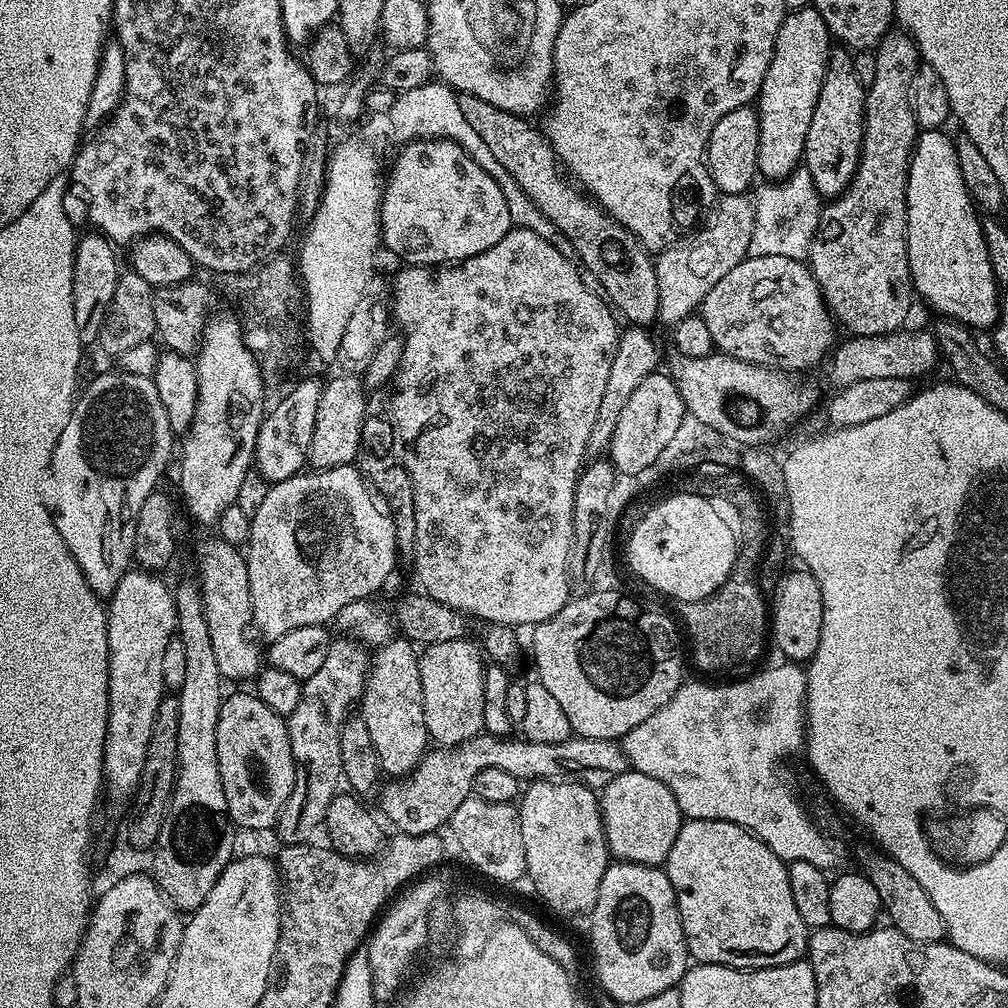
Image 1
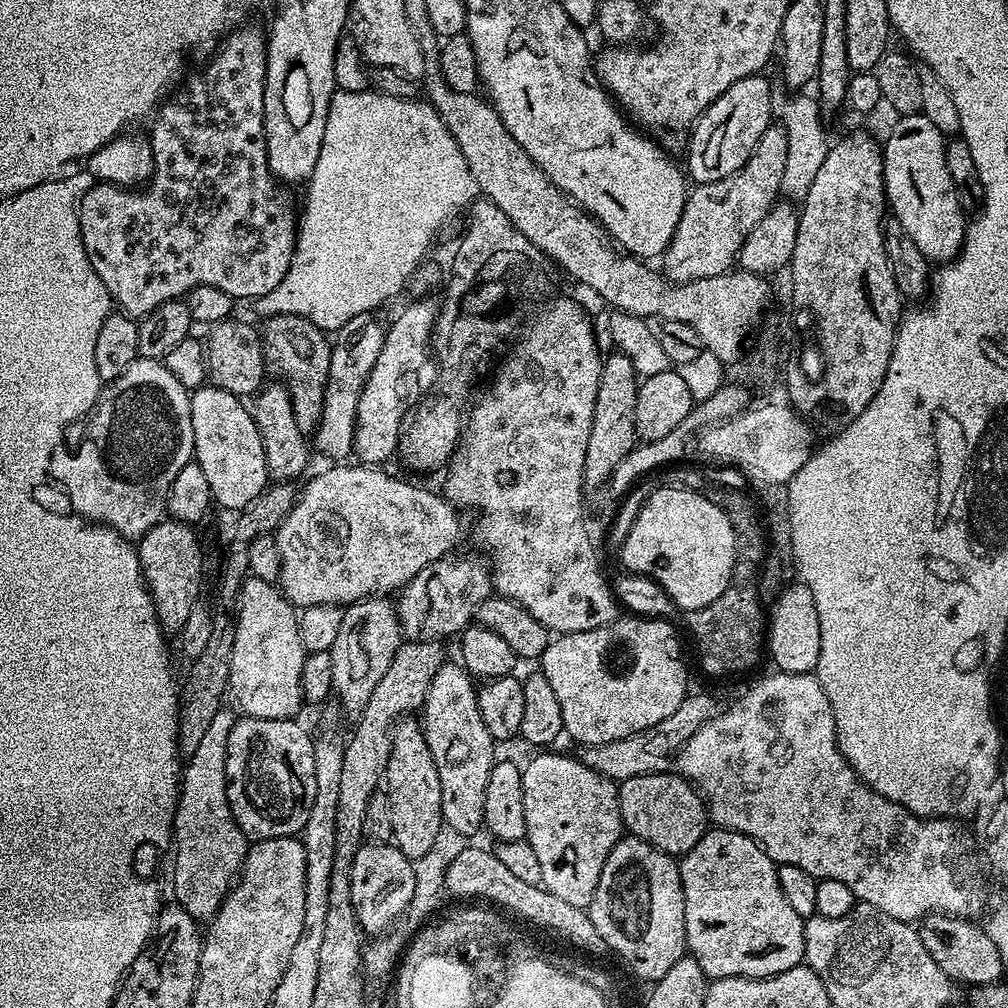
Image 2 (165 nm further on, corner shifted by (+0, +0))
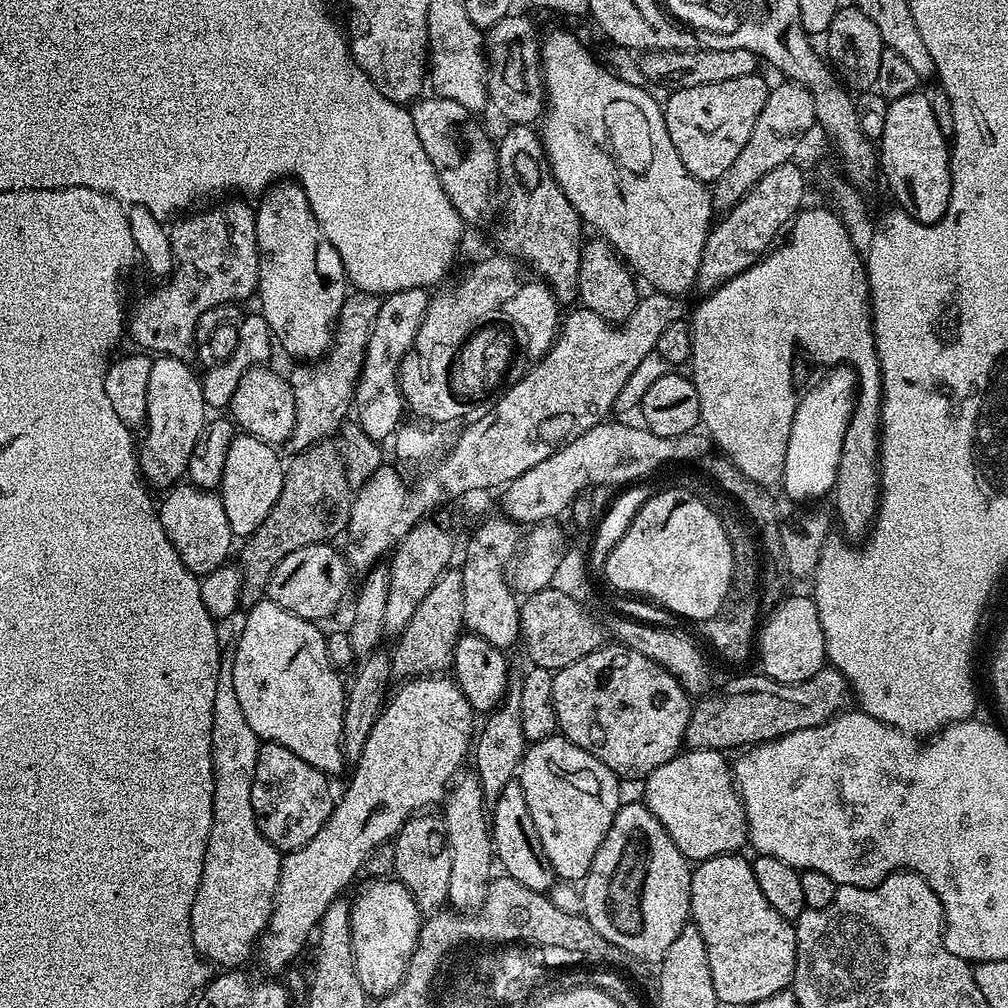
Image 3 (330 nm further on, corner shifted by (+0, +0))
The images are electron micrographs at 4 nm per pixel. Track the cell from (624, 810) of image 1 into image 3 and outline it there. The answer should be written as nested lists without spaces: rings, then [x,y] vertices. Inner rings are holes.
[[[715,748],[681,751],[643,781],[643,803],[662,822],[666,834],[689,862],[736,854],[748,844],[748,823],[730,760]]]

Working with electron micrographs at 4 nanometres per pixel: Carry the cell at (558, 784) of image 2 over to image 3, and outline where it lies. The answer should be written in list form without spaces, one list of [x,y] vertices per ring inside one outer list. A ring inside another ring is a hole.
[[[555,735],[525,751],[518,779],[526,794],[526,806],[530,806],[530,818],[538,826],[538,838],[542,838],[547,867],[561,881],[583,881],[622,803],[621,777],[598,762],[594,754]]]

